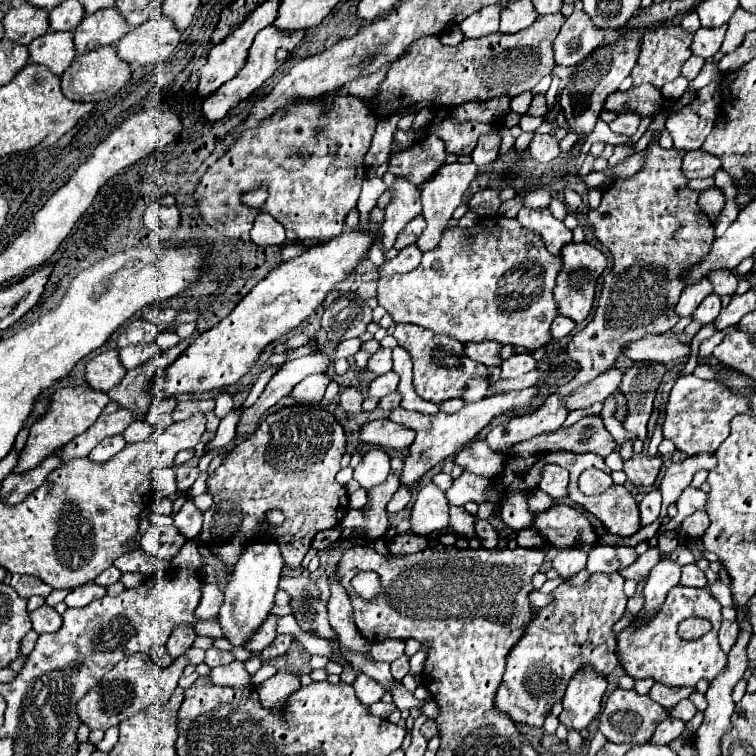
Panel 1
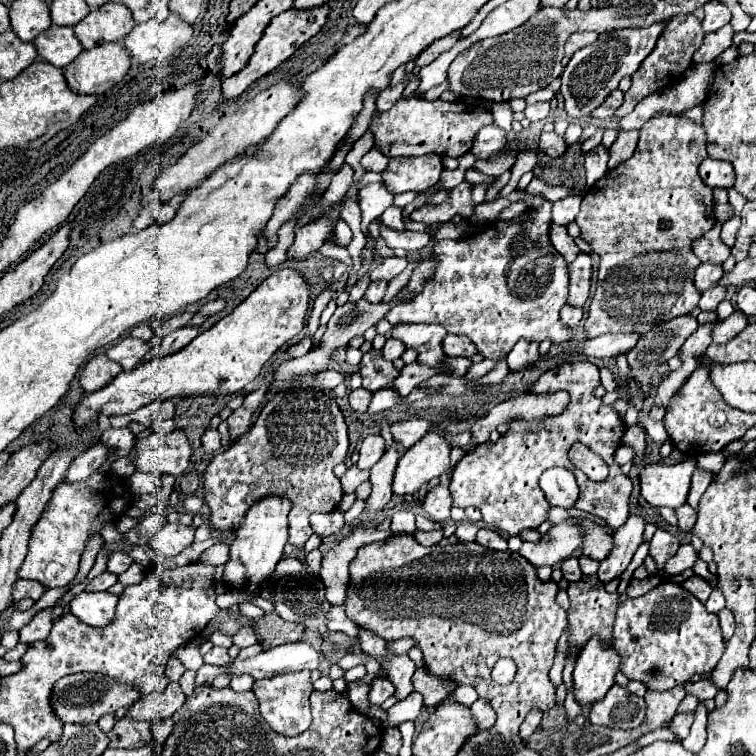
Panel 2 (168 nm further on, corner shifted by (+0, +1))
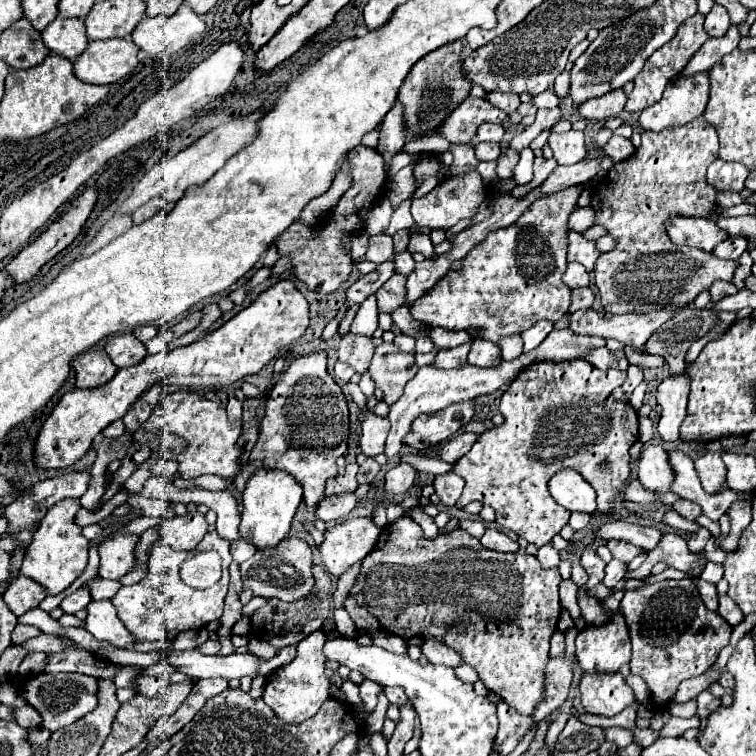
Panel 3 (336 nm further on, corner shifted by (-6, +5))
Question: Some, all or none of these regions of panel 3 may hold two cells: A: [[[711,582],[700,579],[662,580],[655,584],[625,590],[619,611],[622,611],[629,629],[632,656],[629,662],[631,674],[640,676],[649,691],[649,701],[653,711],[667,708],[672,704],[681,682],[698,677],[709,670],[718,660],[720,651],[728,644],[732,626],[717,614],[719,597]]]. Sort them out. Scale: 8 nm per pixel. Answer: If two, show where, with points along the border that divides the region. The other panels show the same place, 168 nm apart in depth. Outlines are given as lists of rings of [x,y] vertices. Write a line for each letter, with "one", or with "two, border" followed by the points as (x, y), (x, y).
A: two, border (695, 579), (695, 586), (701, 600), (710, 610), (716, 612)

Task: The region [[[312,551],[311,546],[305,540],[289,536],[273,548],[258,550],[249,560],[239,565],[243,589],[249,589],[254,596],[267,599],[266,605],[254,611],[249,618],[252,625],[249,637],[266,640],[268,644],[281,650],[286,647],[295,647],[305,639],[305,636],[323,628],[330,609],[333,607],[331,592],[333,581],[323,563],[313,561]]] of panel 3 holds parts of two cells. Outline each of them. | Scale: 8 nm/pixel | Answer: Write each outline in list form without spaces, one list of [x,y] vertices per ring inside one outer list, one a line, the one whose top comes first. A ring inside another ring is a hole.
[[[292,536],[284,538],[273,548],[258,550],[249,560],[239,565],[243,589],[249,589],[254,596],[264,599],[275,598],[284,602],[301,600],[315,584],[312,551],[305,540]]]
[[[312,563],[312,575],[314,576],[315,584],[301,600],[295,602],[284,602],[275,598],[268,598],[266,605],[261,606],[251,615],[250,622],[252,629],[250,630],[251,638],[258,638],[259,640],[266,640],[274,648],[281,650],[286,647],[295,647],[305,636],[322,629],[330,609],[333,607],[333,594],[331,574],[325,569],[323,563]]]

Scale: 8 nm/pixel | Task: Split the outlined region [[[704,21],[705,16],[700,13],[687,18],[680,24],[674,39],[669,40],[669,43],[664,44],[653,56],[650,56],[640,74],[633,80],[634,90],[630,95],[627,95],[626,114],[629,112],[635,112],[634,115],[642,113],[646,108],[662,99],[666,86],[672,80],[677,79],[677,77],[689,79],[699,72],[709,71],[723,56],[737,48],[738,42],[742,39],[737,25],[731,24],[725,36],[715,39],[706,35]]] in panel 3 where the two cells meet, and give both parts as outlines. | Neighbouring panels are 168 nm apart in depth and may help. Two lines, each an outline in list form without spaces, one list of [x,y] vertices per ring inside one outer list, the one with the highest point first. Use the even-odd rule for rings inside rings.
[[[694,14],[691,18],[684,20],[680,24],[676,35],[673,40],[669,40],[669,43],[664,44],[650,59],[646,62],[640,74],[636,76],[634,82],[634,90],[630,95],[627,95],[627,101],[625,105],[625,112],[635,112],[634,115],[642,113],[646,108],[656,104],[662,99],[663,92],[668,84],[679,77],[679,73],[682,72],[684,66],[691,56],[697,52],[702,44],[709,39],[704,30],[705,16],[703,14]]]
[[[731,24],[725,36],[706,40],[702,47],[687,61],[686,66],[679,73],[679,77],[689,79],[699,72],[709,71],[723,56],[737,48],[738,42],[742,39],[740,35],[737,25]]]

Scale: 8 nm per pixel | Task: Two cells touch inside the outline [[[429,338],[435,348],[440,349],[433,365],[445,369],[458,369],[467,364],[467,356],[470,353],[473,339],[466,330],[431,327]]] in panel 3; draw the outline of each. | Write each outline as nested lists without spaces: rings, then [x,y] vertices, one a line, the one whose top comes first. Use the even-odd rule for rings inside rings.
[[[431,327],[429,338],[436,349],[456,348],[467,341],[473,341],[466,330],[447,330],[442,327]]]
[[[467,341],[456,348],[440,349],[435,356],[433,365],[445,369],[458,369],[467,364],[467,356],[470,353],[472,341]]]

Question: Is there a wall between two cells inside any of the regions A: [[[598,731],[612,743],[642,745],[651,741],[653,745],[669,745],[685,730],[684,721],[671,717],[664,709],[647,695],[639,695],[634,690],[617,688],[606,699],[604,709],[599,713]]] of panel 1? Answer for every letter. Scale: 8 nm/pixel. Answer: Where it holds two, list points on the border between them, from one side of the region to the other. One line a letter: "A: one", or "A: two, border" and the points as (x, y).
A: two, border (670, 717), (662, 720), (655, 727), (650, 740)

